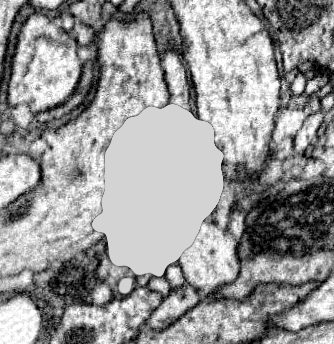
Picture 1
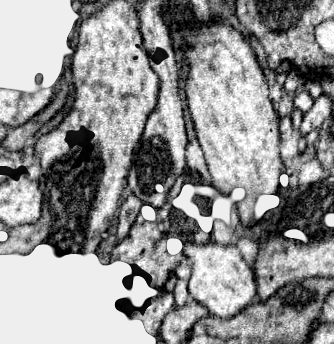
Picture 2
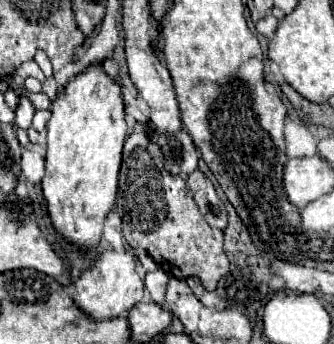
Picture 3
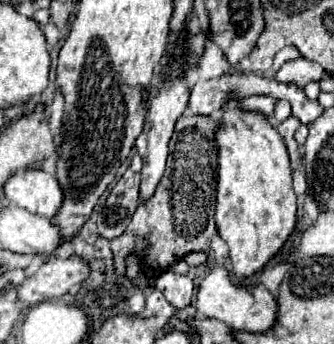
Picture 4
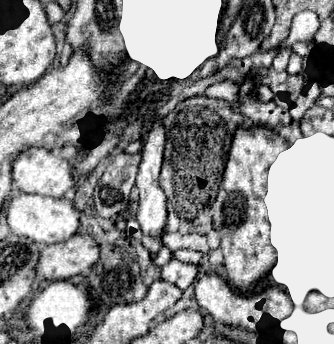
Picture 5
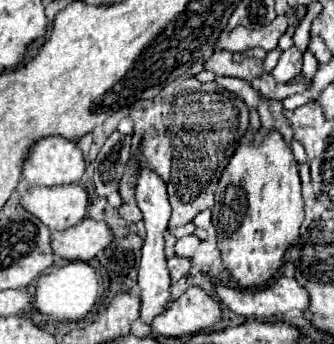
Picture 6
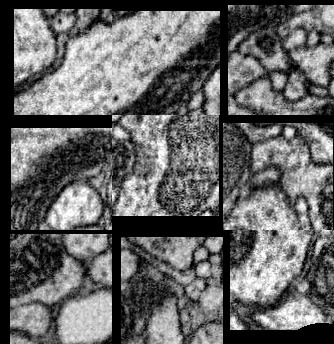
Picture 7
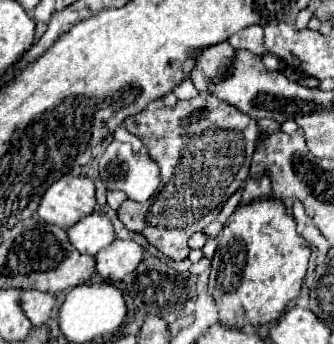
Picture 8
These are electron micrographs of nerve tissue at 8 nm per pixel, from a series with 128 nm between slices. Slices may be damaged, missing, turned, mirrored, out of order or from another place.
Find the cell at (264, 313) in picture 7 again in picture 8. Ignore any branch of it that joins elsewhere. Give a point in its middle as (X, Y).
(299, 333)

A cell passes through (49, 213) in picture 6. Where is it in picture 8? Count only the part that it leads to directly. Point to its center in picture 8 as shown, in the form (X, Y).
(92, 234)

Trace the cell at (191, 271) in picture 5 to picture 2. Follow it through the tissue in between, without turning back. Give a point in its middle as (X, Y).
(181, 290)

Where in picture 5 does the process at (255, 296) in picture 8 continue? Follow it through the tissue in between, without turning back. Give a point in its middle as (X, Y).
(258, 214)

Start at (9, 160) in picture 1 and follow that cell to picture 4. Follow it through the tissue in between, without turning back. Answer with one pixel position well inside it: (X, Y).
(34, 190)

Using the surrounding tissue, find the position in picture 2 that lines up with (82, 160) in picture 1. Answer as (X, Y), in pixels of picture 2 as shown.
(78, 176)

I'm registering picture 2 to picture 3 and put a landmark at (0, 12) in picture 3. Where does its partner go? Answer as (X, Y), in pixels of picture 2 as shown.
(317, 11)

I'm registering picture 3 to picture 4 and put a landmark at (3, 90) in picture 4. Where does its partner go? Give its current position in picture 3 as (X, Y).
(324, 79)

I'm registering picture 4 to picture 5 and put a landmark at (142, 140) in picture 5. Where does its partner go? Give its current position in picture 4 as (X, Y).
(140, 155)

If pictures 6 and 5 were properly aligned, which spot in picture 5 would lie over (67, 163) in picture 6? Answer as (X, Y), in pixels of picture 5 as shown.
(67, 180)

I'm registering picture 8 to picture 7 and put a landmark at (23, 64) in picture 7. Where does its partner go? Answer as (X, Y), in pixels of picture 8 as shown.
(9, 55)

